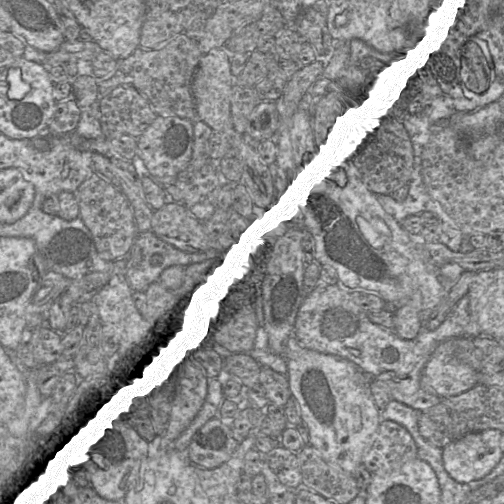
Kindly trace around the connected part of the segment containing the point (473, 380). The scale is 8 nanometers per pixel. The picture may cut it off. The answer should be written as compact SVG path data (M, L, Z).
M449 340L437 346L423 368L420 380L422 389L441 398L461 394L477 383L477 371L452 354Z

